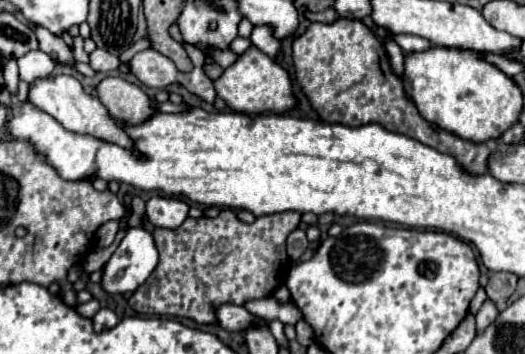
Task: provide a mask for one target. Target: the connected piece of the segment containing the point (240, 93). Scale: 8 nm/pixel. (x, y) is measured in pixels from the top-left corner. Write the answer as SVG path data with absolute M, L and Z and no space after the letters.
M250 47L246 53L242 53L240 59L230 65L218 81L214 81L214 87L218 97L238 113L286 113L300 105L298 97L294 95L290 73L256 47Z

